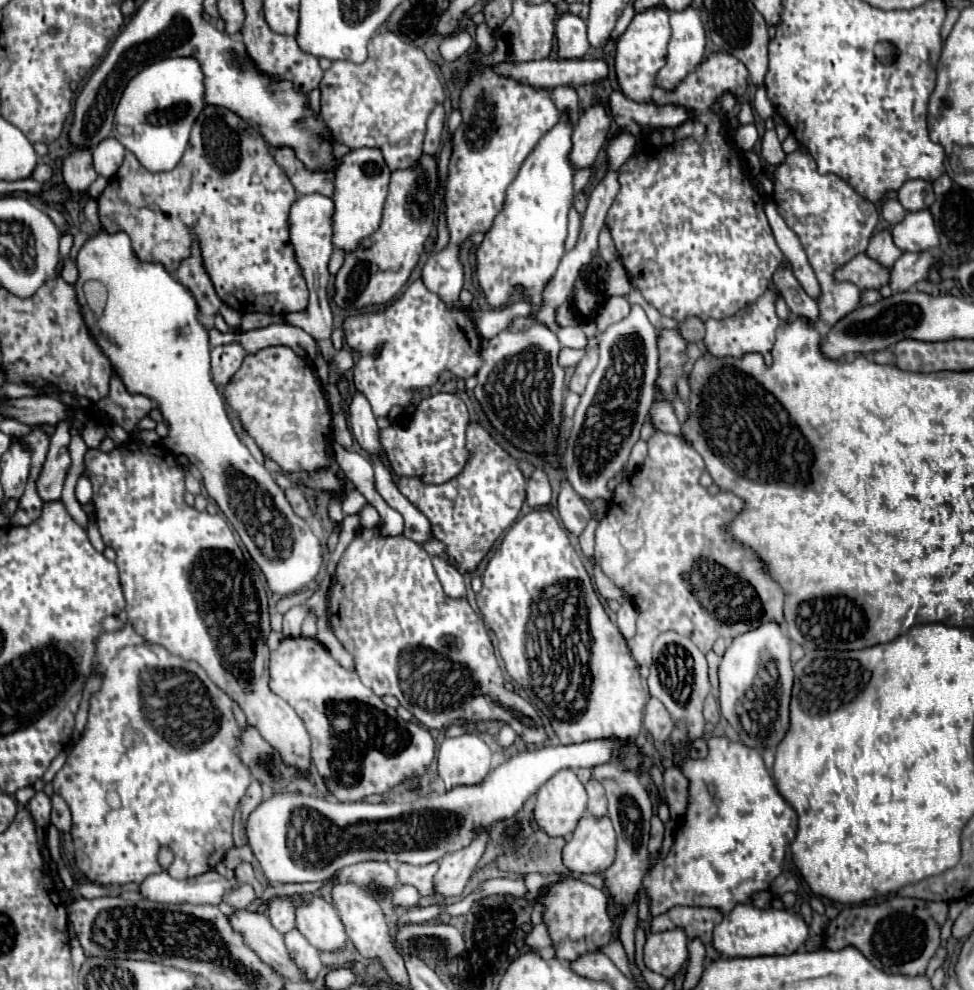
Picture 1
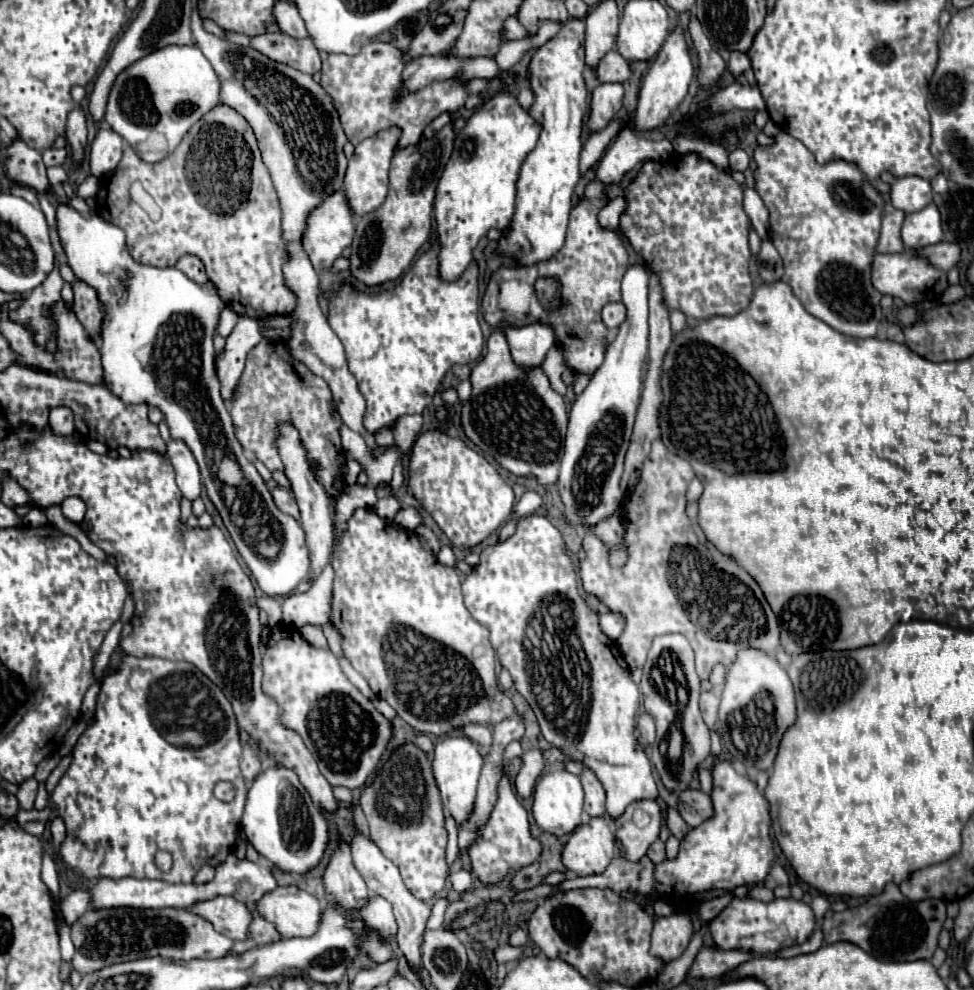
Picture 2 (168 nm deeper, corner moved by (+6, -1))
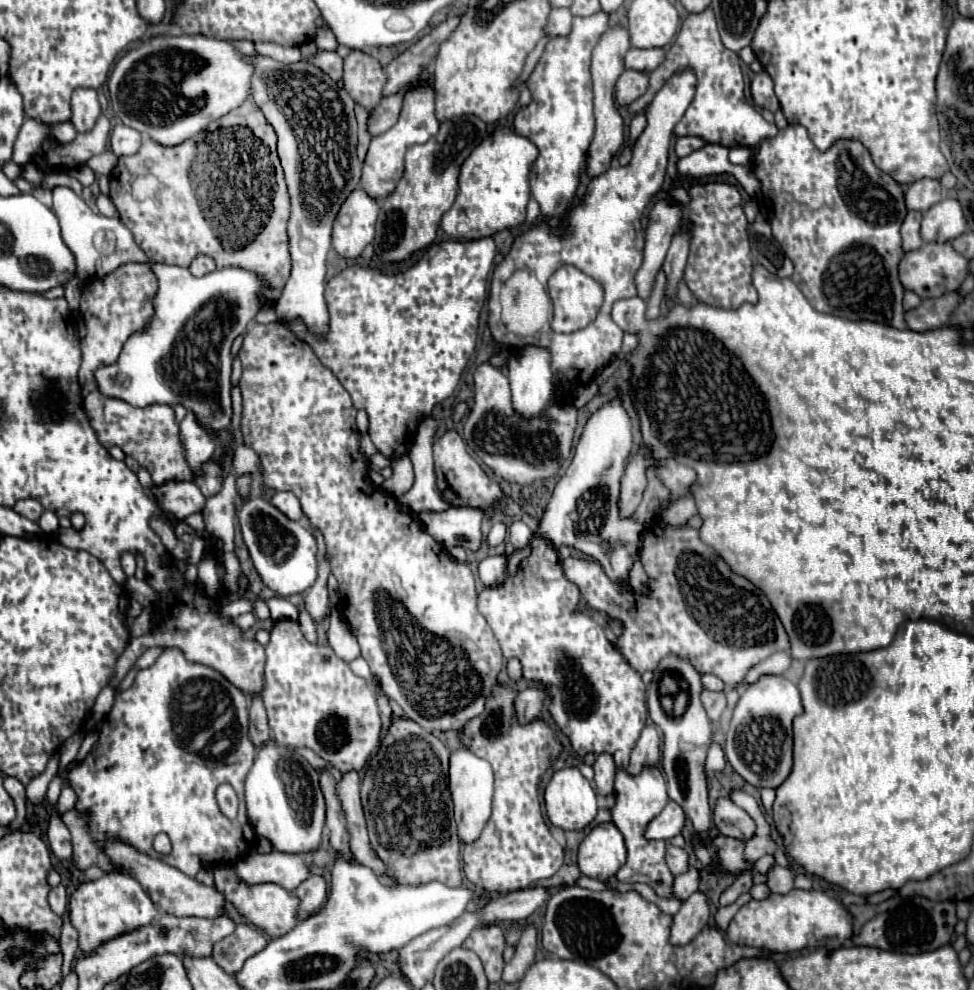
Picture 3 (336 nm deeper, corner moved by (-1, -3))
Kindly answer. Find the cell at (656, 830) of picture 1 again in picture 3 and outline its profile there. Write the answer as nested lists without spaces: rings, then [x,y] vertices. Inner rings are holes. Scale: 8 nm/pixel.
[[[668,842],[666,844],[666,864],[674,876],[682,874],[688,870],[688,854],[682,848],[676,848]]]

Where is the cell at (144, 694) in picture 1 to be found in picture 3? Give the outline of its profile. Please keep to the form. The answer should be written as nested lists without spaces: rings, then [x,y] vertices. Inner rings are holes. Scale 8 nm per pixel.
[[[166,648],[150,668],[138,670],[132,686],[116,696],[112,710],[102,720],[100,738],[92,752],[86,760],[68,770],[64,778],[64,786],[72,786],[78,796],[74,810],[62,814],[62,822],[72,834],[74,866],[78,870],[90,866],[98,866],[104,872],[120,870],[104,850],[106,844],[114,840],[150,858],[158,858],[188,876],[198,874],[204,866],[232,866],[246,850],[250,852],[254,846],[254,830],[246,818],[244,782],[252,768],[256,748],[248,738],[248,706],[250,700],[222,674],[204,664],[186,662],[176,648]],[[224,782],[232,784],[240,798],[240,816],[234,820],[220,812],[214,798],[216,788]],[[160,832],[166,832],[172,842],[172,852],[168,856],[152,848],[152,840]]]

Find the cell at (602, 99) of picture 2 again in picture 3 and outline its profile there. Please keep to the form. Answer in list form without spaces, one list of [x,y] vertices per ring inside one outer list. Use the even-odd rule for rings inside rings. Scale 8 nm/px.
[[[624,70],[622,76],[616,82],[614,98],[618,106],[628,106],[636,98],[640,98],[646,92],[648,86],[648,74],[646,72],[636,72],[636,70]]]

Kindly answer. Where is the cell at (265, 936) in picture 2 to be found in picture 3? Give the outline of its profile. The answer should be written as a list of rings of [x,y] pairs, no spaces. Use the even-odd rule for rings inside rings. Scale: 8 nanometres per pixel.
[[[238,924],[230,936],[226,936],[214,946],[212,958],[222,970],[226,970],[228,974],[234,974],[236,970],[240,970],[246,958],[264,950],[266,944],[268,940],[258,928],[250,924]]]

